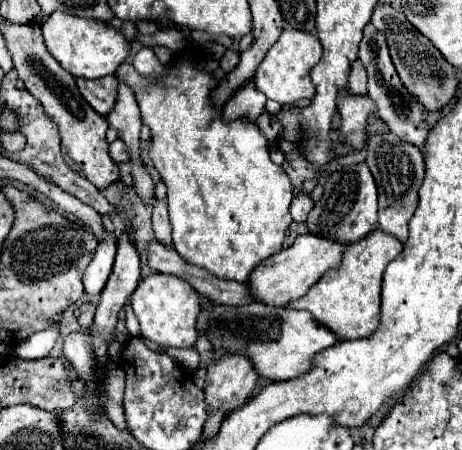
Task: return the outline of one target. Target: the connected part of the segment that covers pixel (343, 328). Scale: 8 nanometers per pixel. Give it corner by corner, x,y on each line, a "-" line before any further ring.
375,230
355,244
349,244
343,252
343,262
339,268
329,270
323,278
299,300
291,300
287,306
295,310
307,310
313,318
335,332
339,340
357,340
369,338
379,326
379,306
381,306
381,278
383,270
391,260
395,260
403,250
403,244
397,242
391,234

